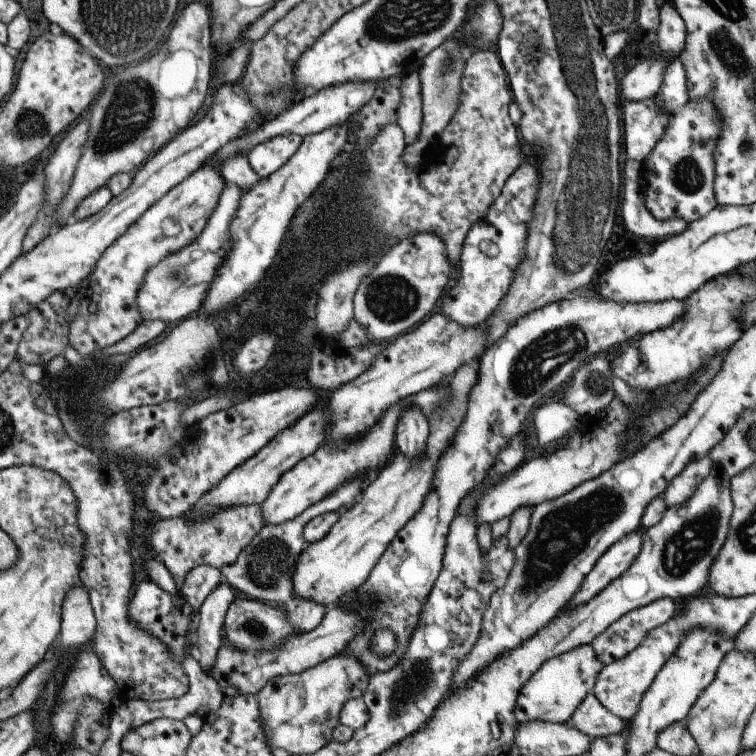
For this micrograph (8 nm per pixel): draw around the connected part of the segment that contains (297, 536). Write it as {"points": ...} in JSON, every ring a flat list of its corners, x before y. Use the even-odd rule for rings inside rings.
{"points":[[356,475,343,483,337,490,322,498,318,503,302,510,292,519,274,525,265,523,231,564,218,568,222,574,222,580,227,582,236,595,262,603,273,604,276,607,287,608,295,598,291,584,292,570,297,556,300,555,303,547,307,544,302,537,302,528,309,522,309,519,323,513,343,512,343,510,351,507,365,483,366,480,363,475]]}

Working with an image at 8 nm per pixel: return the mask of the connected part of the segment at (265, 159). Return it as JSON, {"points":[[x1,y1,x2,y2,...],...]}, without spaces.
{"points":[[293,133,261,141,247,153,251,170,257,178,264,179,293,156,301,141,302,137]]}

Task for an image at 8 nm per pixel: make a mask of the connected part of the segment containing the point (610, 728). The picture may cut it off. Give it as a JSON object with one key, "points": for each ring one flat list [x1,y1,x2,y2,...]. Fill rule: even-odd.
{"points":[[589,692,569,717,568,724,590,739,605,738,618,733,624,727,624,720,603,708]]}

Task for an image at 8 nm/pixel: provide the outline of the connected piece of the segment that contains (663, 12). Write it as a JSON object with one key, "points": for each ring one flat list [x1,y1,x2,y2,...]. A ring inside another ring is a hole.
{"points":[[667,1,658,8,656,39,661,55,677,56,683,48,685,27,677,11]]}

